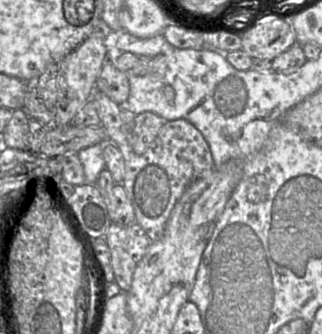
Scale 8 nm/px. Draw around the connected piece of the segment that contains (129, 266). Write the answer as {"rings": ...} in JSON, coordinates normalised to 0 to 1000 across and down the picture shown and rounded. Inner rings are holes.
{"rings":[[[429,668],[401,680],[348,671],[326,707],[345,754],[357,844],[394,877],[410,853],[429,787],[453,760],[469,722]]]}

